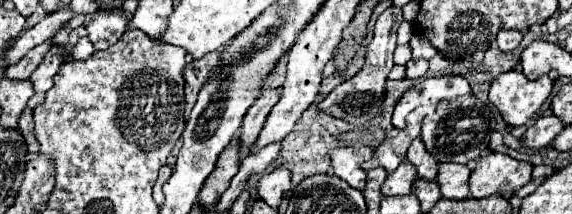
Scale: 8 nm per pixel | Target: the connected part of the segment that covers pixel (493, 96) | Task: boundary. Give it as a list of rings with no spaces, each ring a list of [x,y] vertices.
[[[505,72],[497,76],[489,88],[489,102],[497,106],[505,124],[523,126],[535,116],[541,104],[549,98],[553,80],[545,74],[537,80],[529,80],[523,72]]]

